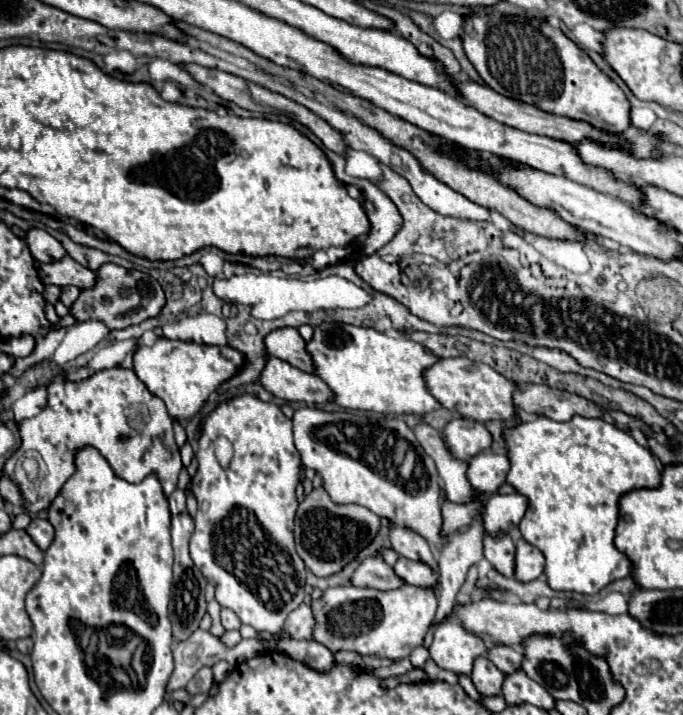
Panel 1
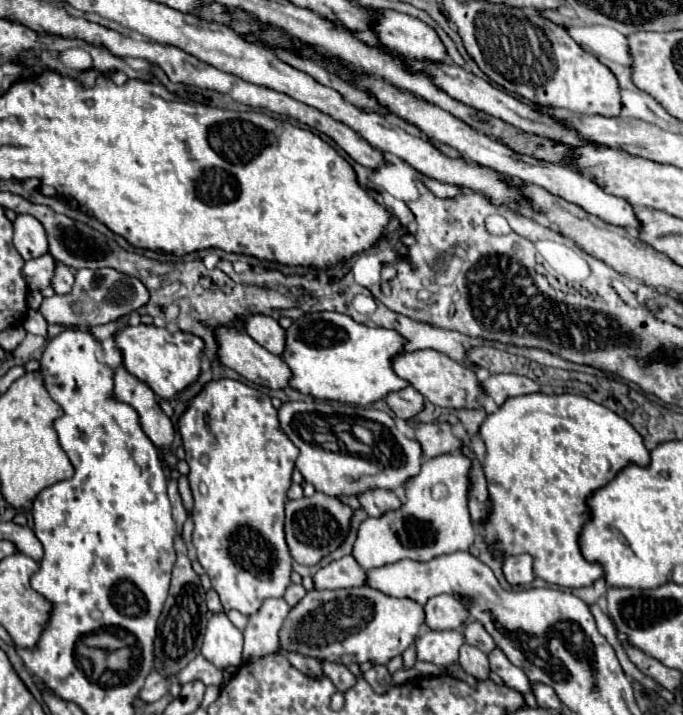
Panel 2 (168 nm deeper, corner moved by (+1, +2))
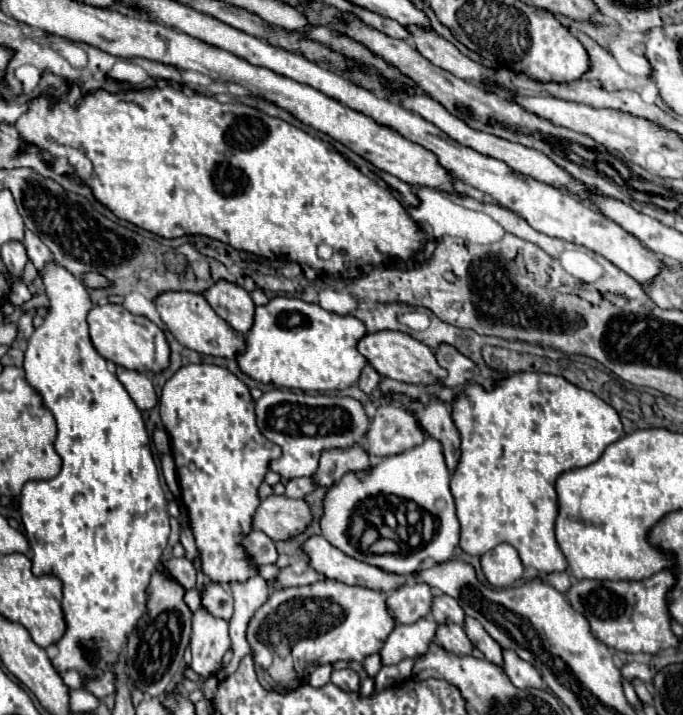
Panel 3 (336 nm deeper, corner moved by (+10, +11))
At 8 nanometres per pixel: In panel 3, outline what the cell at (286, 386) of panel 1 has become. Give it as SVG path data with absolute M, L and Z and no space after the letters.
M170 291L164 293L156 299L156 309L162 317L162 321L168 325L172 335L188 349L194 349L202 355L212 355L212 357L226 357L226 359L236 359L246 351L246 339L242 333L234 331L212 307L210 303L196 293L186 293L186 291Z

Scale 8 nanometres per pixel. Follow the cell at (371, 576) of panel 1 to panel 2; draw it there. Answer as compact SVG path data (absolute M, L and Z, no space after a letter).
M345 556L319 568L313 576L313 584L315 590L339 590L339 588L363 586L365 578L367 578L365 570L355 562L355 558Z

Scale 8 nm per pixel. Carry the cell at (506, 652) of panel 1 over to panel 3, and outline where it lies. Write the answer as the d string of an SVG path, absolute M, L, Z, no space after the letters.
M446 595L434 597L432 615L434 615L434 619L436 619L438 623L444 623L444 625L450 625L450 623L464 625L464 619L466 619L464 609L462 609L452 597L446 597Z

